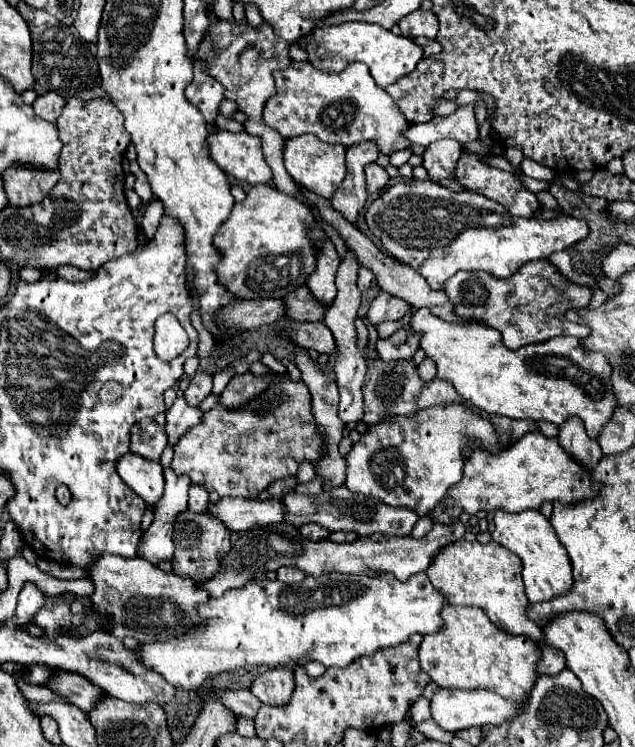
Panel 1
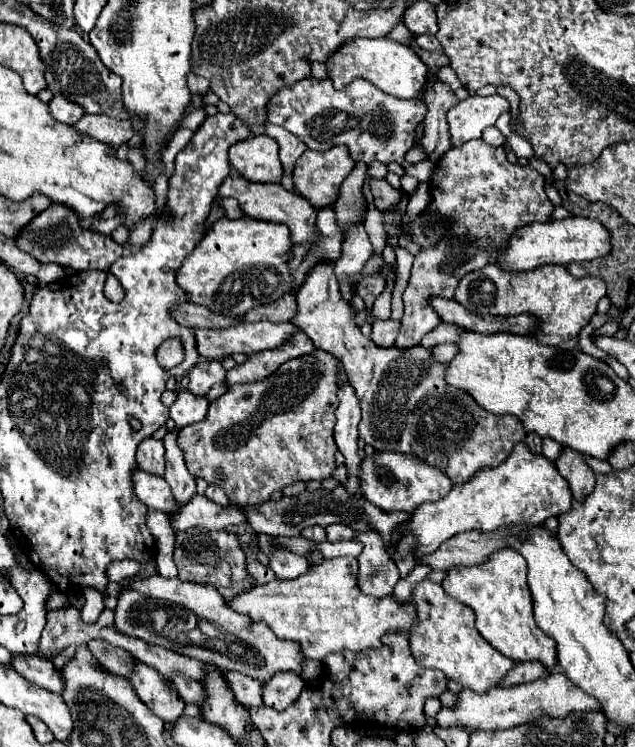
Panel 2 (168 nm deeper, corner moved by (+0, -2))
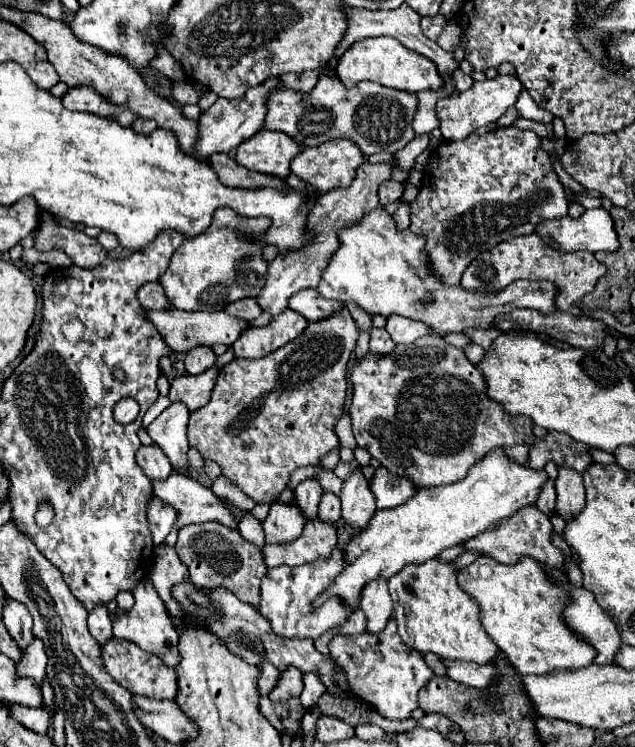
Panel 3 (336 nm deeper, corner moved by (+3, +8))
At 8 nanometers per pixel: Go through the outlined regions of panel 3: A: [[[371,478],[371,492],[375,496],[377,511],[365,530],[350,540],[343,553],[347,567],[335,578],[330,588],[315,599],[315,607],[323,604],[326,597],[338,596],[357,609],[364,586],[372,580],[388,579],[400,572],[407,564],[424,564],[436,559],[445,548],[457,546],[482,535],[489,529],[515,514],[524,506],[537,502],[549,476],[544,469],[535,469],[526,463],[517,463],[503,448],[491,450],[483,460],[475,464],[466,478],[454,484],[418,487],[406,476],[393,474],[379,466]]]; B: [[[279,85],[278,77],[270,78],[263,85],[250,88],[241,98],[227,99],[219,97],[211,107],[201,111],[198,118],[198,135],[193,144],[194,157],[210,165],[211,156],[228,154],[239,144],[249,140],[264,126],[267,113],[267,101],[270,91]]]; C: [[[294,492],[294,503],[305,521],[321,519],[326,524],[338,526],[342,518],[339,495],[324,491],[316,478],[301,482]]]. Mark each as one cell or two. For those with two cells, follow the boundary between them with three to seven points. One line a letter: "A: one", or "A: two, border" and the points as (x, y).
A: two, border (418, 487), (415, 493), (403, 503), (394, 507), (377, 509)
B: one
C: two, border (324, 491), (318, 503), (317, 514), (319, 518)

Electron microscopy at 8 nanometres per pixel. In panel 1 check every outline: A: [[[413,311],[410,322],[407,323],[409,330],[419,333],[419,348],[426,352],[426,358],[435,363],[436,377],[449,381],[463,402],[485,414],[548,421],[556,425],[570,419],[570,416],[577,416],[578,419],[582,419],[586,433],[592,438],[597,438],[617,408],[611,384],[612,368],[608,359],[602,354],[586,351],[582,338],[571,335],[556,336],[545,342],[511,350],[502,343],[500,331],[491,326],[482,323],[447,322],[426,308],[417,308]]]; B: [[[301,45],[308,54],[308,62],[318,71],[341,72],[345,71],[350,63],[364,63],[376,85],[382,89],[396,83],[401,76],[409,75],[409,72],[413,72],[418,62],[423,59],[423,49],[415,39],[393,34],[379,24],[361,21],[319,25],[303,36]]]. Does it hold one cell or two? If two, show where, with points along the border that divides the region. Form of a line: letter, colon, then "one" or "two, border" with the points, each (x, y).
A: one
B: one

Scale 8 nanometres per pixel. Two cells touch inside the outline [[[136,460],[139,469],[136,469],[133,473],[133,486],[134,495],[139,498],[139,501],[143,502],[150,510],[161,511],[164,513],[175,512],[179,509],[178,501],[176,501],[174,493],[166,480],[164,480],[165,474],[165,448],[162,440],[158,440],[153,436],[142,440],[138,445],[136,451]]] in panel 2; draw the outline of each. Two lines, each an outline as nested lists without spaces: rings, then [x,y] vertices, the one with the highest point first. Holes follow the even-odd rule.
[[[153,436],[142,440],[136,451],[139,470],[163,477],[165,474],[165,448],[162,440]]]
[[[136,469],[133,486],[134,495],[150,510],[171,513],[180,507],[164,477]]]

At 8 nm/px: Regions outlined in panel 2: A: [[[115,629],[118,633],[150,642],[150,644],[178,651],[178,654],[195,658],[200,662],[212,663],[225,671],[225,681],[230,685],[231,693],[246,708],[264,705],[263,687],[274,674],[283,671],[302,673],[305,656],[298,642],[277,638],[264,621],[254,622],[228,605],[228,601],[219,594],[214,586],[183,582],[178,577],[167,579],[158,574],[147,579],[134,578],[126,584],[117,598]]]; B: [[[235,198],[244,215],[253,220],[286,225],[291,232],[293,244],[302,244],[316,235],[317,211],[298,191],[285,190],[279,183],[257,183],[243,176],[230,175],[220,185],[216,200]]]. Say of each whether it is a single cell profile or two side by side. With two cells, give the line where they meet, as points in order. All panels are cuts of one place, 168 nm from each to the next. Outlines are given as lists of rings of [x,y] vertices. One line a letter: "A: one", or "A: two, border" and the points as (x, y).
A: two, border (225, 671), (239, 671), (249, 677), (259, 679), (263, 683)
B: one

